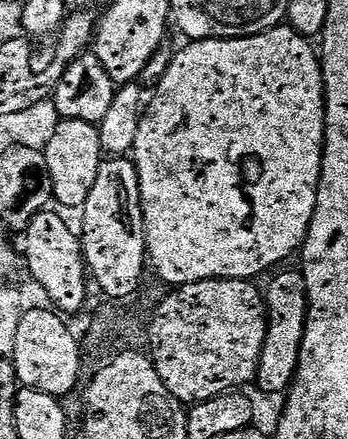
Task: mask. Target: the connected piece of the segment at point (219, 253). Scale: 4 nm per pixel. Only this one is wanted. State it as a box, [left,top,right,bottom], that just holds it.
[132,25,326,286]

